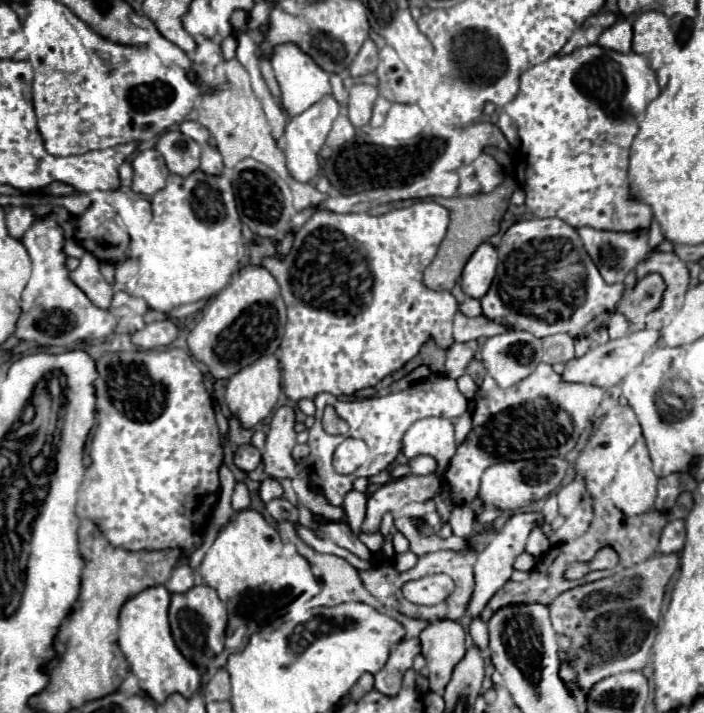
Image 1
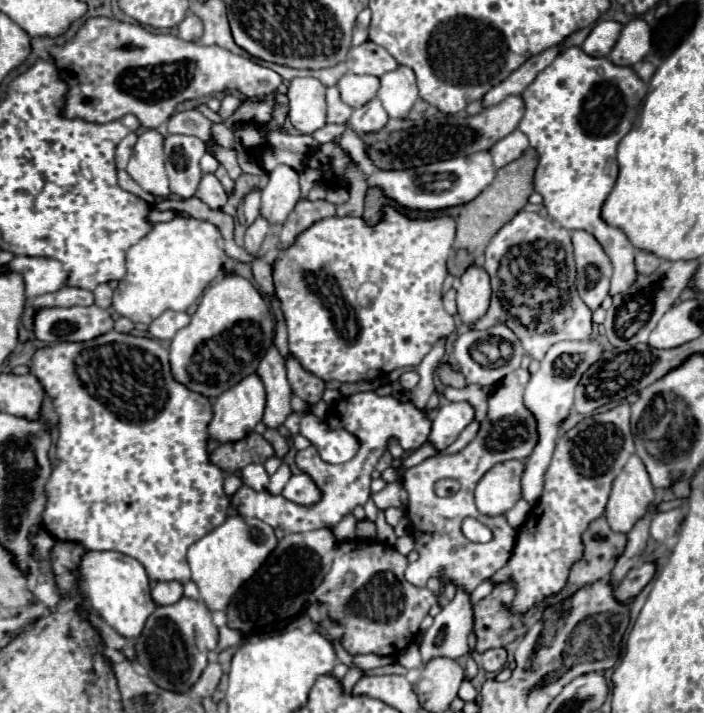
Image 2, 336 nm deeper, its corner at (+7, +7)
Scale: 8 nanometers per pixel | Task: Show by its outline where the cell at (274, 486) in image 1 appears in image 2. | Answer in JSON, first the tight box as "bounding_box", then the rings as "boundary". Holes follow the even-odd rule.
{"bounding_box":[242,464,268,492],"boundary":[[[248,464],[242,470],[242,482],[260,492],[260,490],[266,490],[268,486],[268,474],[262,464]]]}

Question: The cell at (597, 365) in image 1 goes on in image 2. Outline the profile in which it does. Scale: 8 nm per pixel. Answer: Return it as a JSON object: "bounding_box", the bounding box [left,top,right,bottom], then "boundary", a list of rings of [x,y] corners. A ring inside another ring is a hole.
{"bounding_box":[522,340,604,506],"boundary":[[[584,340],[584,342],[558,342],[554,344],[544,360],[540,362],[540,370],[532,374],[526,390],[524,390],[524,404],[534,414],[538,424],[538,444],[534,446],[534,452],[524,460],[524,472],[522,472],[522,498],[528,500],[532,506],[538,502],[544,486],[544,472],[552,460],[554,444],[560,432],[562,422],[568,418],[572,410],[572,398],[574,388],[580,380],[580,376],[588,370],[590,364],[598,362],[604,348],[596,340]]]}

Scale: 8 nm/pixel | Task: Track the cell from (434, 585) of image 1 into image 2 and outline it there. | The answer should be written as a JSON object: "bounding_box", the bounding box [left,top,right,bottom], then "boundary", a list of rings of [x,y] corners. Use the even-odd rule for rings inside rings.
{"bounding_box":[402,368,538,592],"boundary":[[[518,368],[510,372],[490,394],[488,398],[488,418],[480,424],[478,436],[460,452],[452,456],[440,456],[440,458],[428,458],[426,462],[412,466],[404,472],[402,486],[408,492],[408,508],[406,516],[412,522],[412,540],[414,550],[418,552],[418,560],[408,564],[406,568],[406,580],[414,586],[426,586],[430,578],[438,578],[444,582],[452,582],[466,592],[472,592],[478,584],[488,580],[496,570],[500,570],[506,560],[510,558],[510,550],[516,540],[516,530],[506,524],[504,516],[484,516],[478,512],[474,504],[474,488],[478,480],[498,462],[504,460],[524,460],[530,456],[532,448],[538,442],[536,432],[536,420],[522,404],[522,394],[526,388],[526,382],[530,378],[530,372],[524,368]],[[440,478],[452,478],[460,482],[460,490],[448,498],[440,498],[434,494],[434,482]],[[470,516],[480,520],[484,526],[488,526],[494,534],[494,538],[486,544],[470,542],[460,526],[462,520]]]}

